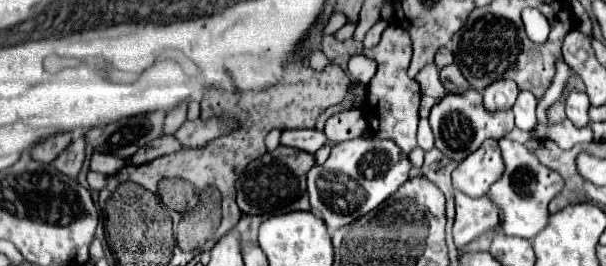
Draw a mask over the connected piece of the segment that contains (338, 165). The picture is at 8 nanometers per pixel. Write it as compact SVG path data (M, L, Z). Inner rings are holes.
M356 137L338 143L332 147L324 165L314 165L308 171L310 205L322 215L328 231L336 231L386 201L410 179L410 169L412 163L408 155L404 155L392 139Z

